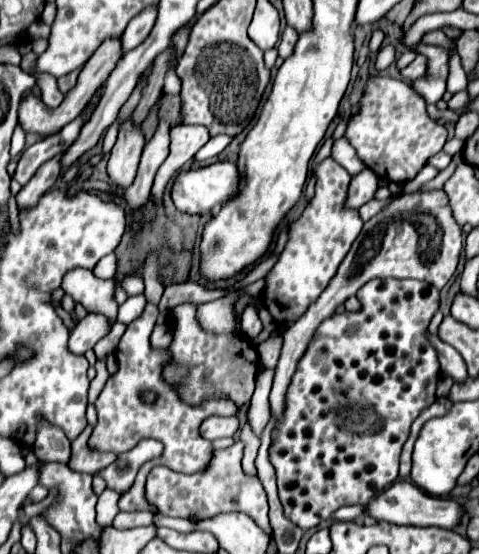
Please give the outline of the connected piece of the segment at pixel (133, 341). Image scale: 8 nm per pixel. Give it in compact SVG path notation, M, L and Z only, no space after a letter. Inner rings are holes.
M147 302L143 314L127 326L127 332L123 334L123 338L117 346L117 352L115 352L119 370L107 380L105 388L101 390L99 398L95 400L97 426L93 428L93 434L89 438L89 446L93 446L95 450L121 454L121 452L129 452L131 448L135 448L143 438L155 438L163 444L163 454L159 458L145 462L139 468L139 474L137 474L133 486L121 494L119 508L123 512L129 512L129 510L153 512L155 510L145 500L145 480L153 466L167 466L167 468L171 468L175 472L183 472L183 474L191 474L191 472L207 468L207 464L213 456L213 450L211 450L211 442L203 440L199 436L199 424L209 416L231 416L237 412L237 406L227 396L205 398L201 404L191 406L181 400L179 392L169 382L163 380L163 366L165 366L165 362L171 362L171 352L167 348L155 350L151 346L149 338L151 338L153 326L157 322L157 316L159 316L157 306ZM145 390L157 392L157 400L153 404L145 404L139 398L139 392L145 392Z

